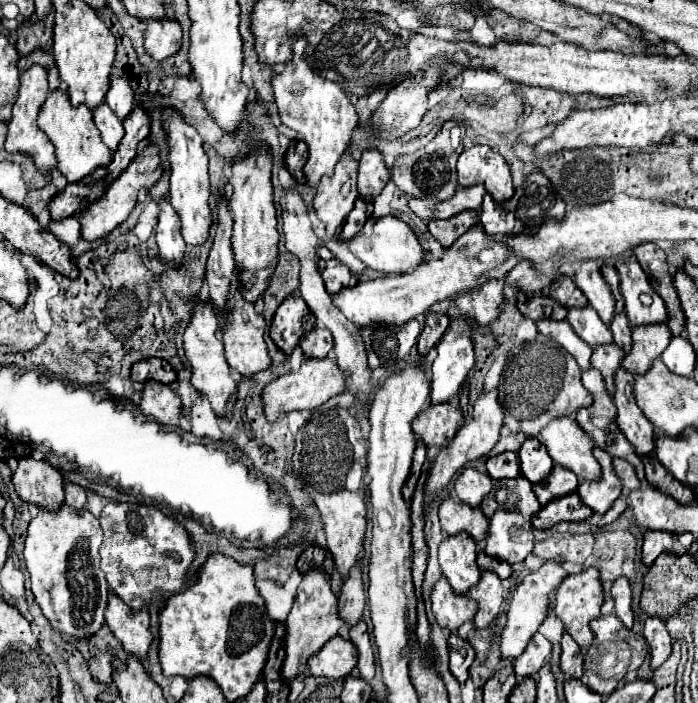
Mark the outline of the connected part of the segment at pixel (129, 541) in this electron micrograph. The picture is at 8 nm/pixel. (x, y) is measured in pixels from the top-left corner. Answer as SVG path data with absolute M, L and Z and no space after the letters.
M108 502L100 514L100 528L104 532L100 568L106 574L108 588L134 612L150 606L152 598L166 600L184 588L196 550L192 548L190 534L180 522L146 504Z

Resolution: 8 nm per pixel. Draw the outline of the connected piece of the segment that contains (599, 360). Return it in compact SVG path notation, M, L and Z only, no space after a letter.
M602 344L596 346L592 352L592 366L602 372L602 378L606 382L606 390L614 394L614 372L622 364L624 350L618 344Z

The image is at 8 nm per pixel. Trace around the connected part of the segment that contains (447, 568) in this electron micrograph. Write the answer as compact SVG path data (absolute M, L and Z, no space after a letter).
M458 532L442 540L438 550L442 574L458 594L466 594L480 580L480 568L476 564L476 542L466 534Z

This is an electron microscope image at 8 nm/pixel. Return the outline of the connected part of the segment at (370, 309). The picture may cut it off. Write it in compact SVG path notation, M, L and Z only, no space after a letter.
M482 224L470 228L464 236L460 236L450 248L444 250L444 256L438 260L430 260L420 264L414 272L398 274L398 276L384 276L376 280L358 282L358 278L338 260L328 260L328 266L320 266L322 278L326 282L328 292L342 292L334 298L334 304L346 314L346 318L358 326L366 326L370 322L380 324L406 324L408 320L426 314L426 310L442 300L454 298L458 292L470 288L478 276L484 272L500 266L509 257L508 247L504 242L492 240Z

